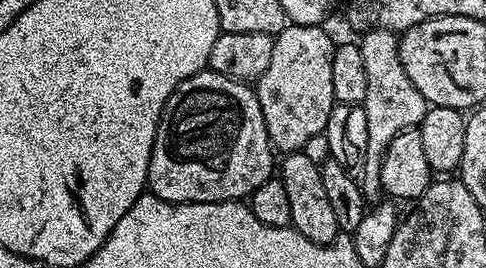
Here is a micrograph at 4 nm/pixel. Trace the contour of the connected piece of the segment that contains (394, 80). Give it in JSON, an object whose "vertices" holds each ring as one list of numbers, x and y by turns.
{"vertices":[[380,29,364,32,359,39,363,69,367,69,367,97,363,104,367,113,367,157,359,182,369,201,380,200,383,195,381,166,387,145,391,145,399,133,420,128,427,110,423,93,411,85,411,77,407,77,407,69,403,69,403,61,399,61,397,40,398,36,394,32]]}

